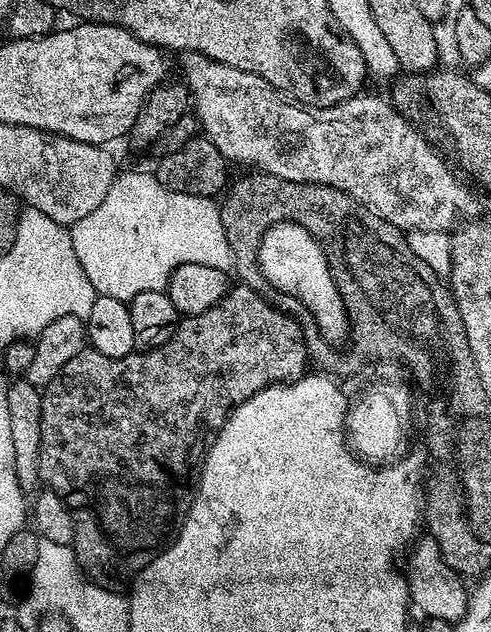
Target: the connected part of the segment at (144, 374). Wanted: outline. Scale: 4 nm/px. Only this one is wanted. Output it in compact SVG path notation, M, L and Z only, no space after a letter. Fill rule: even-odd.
M233 285L230 286L229 290L226 291L225 295L220 301L211 309L207 309L202 315L186 315L178 322L177 331L167 340L163 345L158 347L151 347L148 349L137 349L134 350L133 354L127 357L103 357L103 353L92 349L84 349L79 352L77 356L71 357L71 361L67 361L63 365L63 369L60 375L54 377L53 380L49 381L49 384L43 388L43 394L41 396L41 448L39 449L39 477L41 483L50 491L54 491L67 506L69 506L69 512L71 517L75 521L75 537L73 538L73 553L77 557L77 564L81 566L82 572L92 582L97 583L101 587L108 587L110 589L120 588L120 583L128 584L130 580L136 577L141 570L145 568L148 563L155 561L155 557L160 555L165 548L170 547L173 544L173 540L177 538L177 534L180 533L182 525L185 523L185 518L189 512L189 507L193 503L193 496L195 494L195 488L197 480L201 477L201 465L205 462L205 456L211 446L211 440L216 436L217 432L225 426L230 415L236 411L237 406L241 403L246 403L248 399L255 393L259 393L264 387L271 387L279 383L288 383L292 380L301 378L302 375L306 374L307 360L309 359L307 345L305 344L305 336L307 334L306 328L303 329L295 320L289 315L284 315L279 308L273 303L268 303L270 300L266 296L261 295L255 289L246 287L244 285Z

